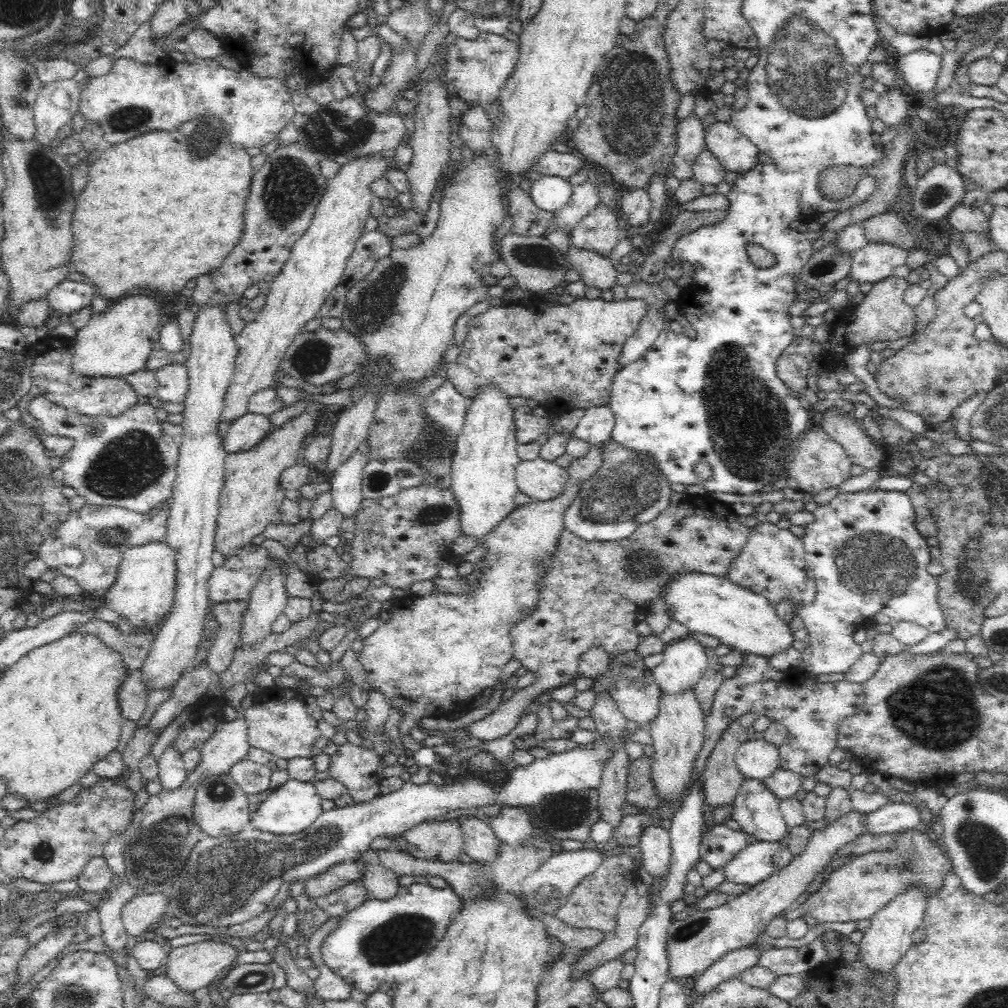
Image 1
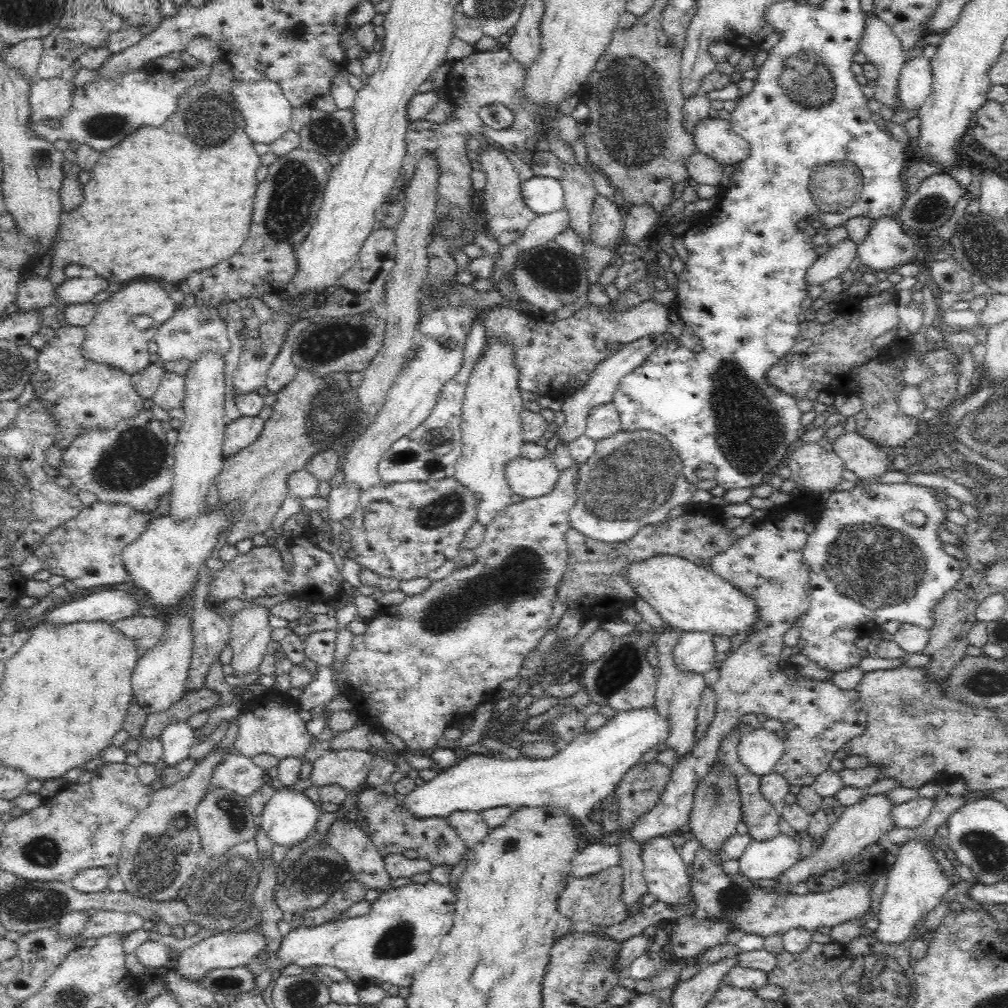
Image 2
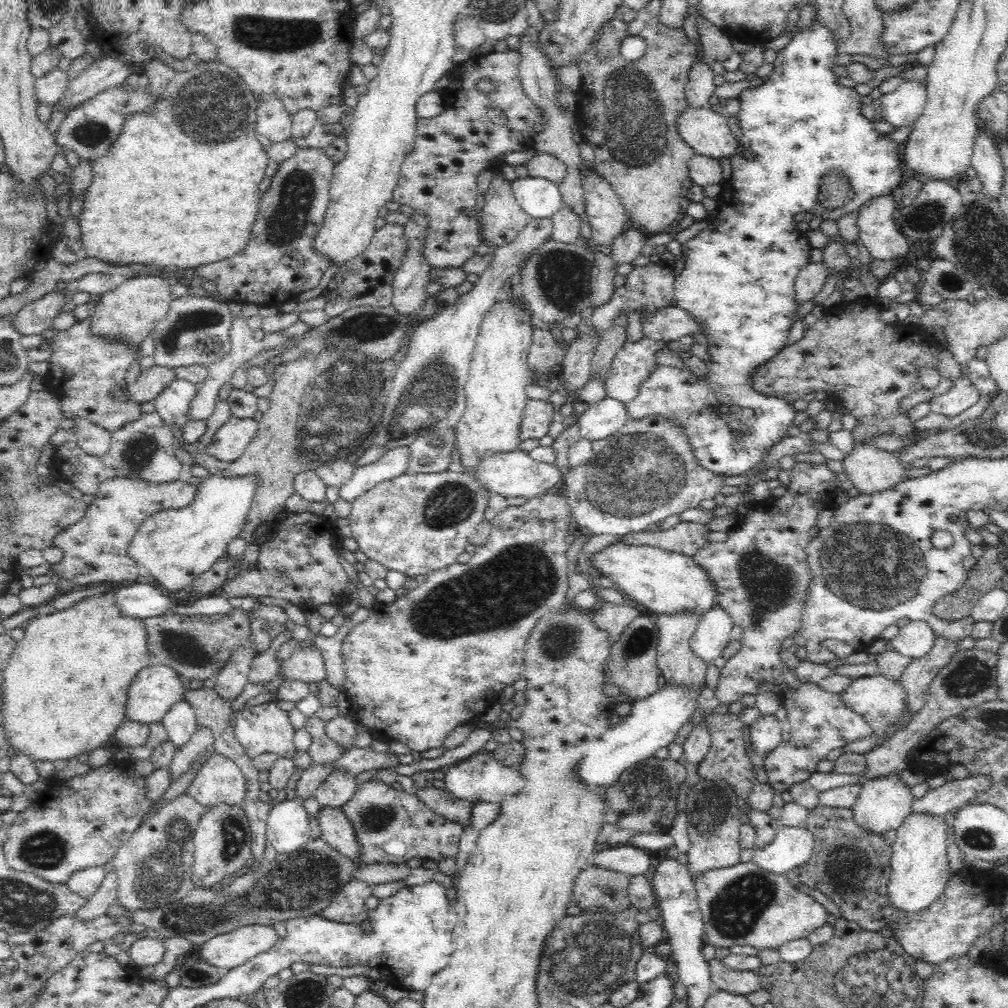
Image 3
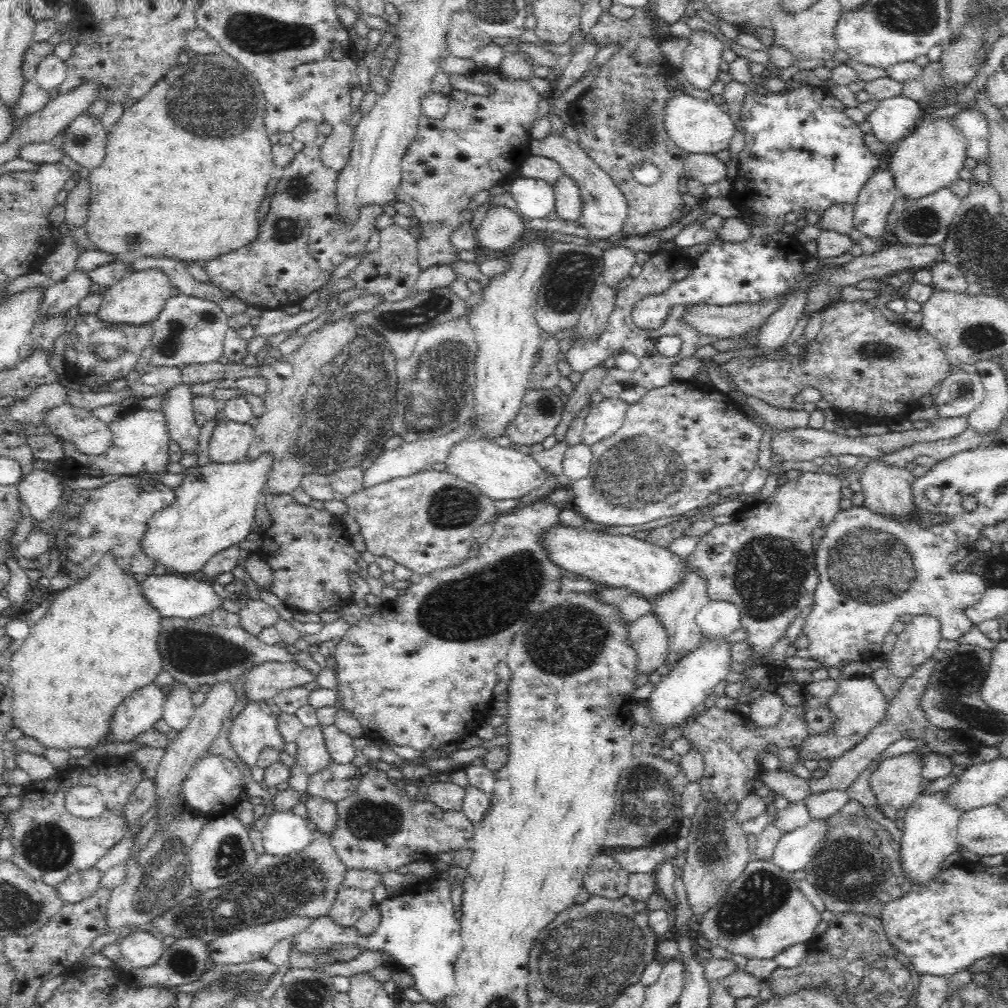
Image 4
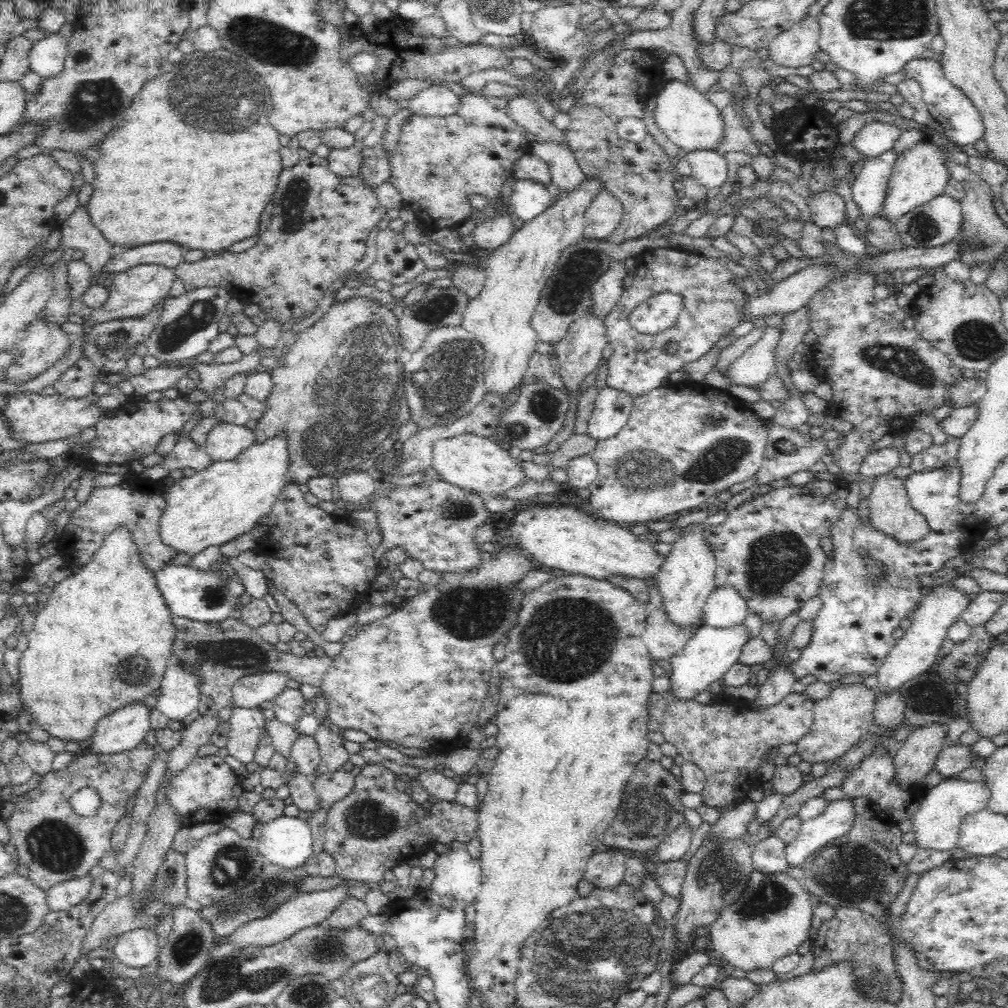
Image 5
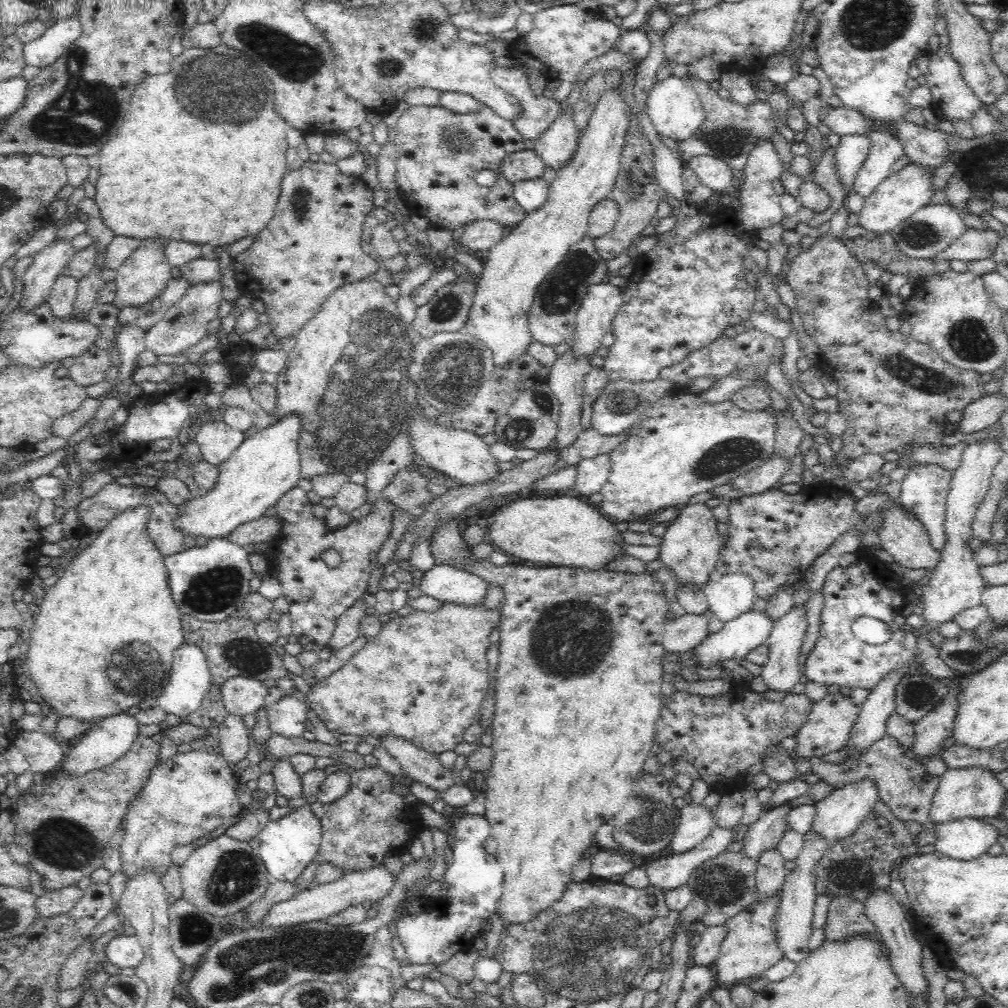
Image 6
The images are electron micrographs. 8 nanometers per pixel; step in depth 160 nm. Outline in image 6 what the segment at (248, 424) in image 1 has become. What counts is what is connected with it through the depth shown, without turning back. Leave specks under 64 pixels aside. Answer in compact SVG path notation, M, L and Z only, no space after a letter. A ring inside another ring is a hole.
M207 421L200 423L194 441L207 463L219 467L244 440L244 433L224 422Z

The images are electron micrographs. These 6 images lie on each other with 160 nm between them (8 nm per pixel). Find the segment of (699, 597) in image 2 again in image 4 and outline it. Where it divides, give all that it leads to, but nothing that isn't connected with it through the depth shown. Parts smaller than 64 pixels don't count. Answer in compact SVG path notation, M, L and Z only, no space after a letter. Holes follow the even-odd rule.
M558 520L554 526L542 530L540 543L548 559L571 577L590 579L609 587L622 586L646 598L670 590L682 580L686 570L686 560L679 559L667 548L646 541L641 534L610 534L587 526L574 527Z

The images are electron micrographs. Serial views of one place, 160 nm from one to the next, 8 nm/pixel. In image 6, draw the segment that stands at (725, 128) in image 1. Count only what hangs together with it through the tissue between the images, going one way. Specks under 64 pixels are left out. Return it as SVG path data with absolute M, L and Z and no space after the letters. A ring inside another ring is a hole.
M675 75L653 84L647 95L644 113L652 121L658 135L675 141L686 140L688 136L692 136L702 126L705 118L702 103L692 83L686 78L677 78Z

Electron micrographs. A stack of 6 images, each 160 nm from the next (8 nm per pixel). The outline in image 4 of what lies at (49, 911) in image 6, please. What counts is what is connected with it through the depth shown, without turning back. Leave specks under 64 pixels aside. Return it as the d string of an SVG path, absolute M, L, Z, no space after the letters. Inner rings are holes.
M96 867L82 869L80 872L71 874L68 878L55 888L58 897L63 904L72 904L82 902L87 897L95 894L100 885L103 873Z

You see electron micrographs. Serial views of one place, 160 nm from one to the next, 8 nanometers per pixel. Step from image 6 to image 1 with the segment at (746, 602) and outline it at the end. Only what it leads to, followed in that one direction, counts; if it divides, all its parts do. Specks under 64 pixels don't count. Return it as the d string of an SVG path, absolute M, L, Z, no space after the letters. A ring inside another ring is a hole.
M690 635L665 645L662 663L651 670L659 690L674 694L694 688L710 664L705 648Z

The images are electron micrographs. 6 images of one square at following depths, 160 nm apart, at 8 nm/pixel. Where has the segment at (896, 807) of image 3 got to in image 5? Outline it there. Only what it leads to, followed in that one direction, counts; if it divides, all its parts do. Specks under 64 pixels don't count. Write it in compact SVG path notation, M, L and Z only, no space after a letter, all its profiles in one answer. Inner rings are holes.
M932 722L914 728L908 734L904 745L894 755L894 765L898 768L896 779L902 791L918 787L935 768L949 733L947 726L941 722Z

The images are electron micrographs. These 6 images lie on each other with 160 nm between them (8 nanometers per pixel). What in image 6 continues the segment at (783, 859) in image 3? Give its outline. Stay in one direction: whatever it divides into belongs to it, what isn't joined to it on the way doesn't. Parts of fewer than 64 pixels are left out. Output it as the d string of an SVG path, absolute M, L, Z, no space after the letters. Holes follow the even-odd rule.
M864 778L860 781L850 782L843 788L833 790L824 800L814 804L815 820L811 828L814 829L816 835L824 837L831 844L834 843L834 840L846 839L864 822L866 816L872 813L878 802L880 802L880 795L878 795L876 781Z

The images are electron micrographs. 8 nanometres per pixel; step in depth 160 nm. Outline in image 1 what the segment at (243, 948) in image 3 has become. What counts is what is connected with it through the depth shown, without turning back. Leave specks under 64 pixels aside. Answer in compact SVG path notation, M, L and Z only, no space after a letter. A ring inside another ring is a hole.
M216 939L188 944L171 950L165 973L178 988L200 992L220 971L236 962L240 953L235 946Z

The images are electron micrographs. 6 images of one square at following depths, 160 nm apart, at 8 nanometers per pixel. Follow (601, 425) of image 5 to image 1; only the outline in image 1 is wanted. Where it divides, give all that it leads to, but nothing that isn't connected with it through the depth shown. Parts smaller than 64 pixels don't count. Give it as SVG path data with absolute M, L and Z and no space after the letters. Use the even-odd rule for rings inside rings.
M608 405L588 408L573 430L573 436L592 446L601 445L611 440L615 424L616 418Z

